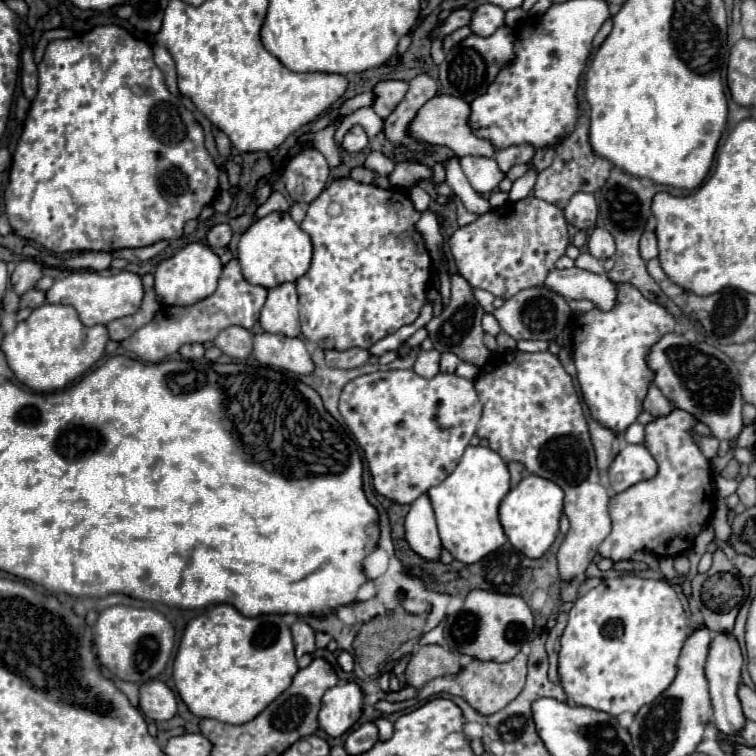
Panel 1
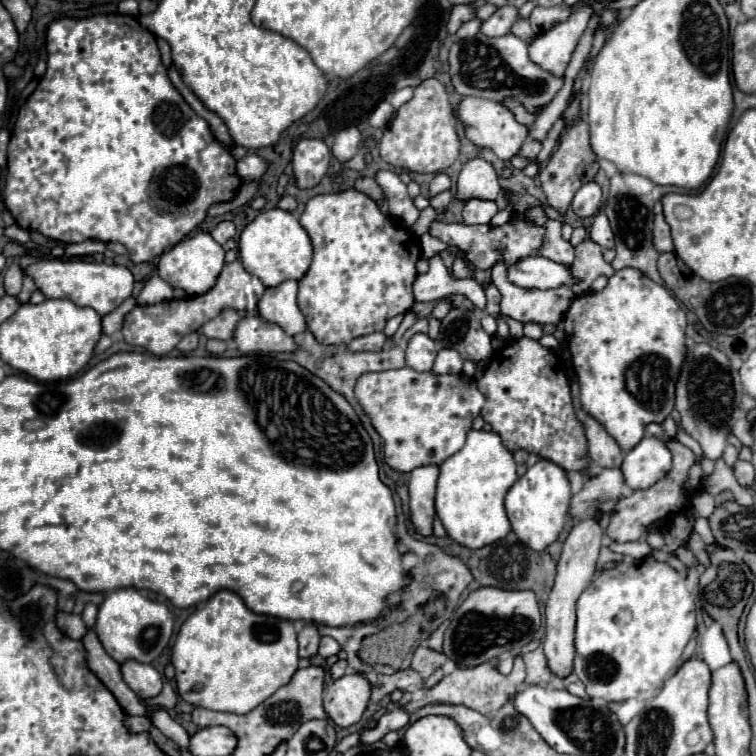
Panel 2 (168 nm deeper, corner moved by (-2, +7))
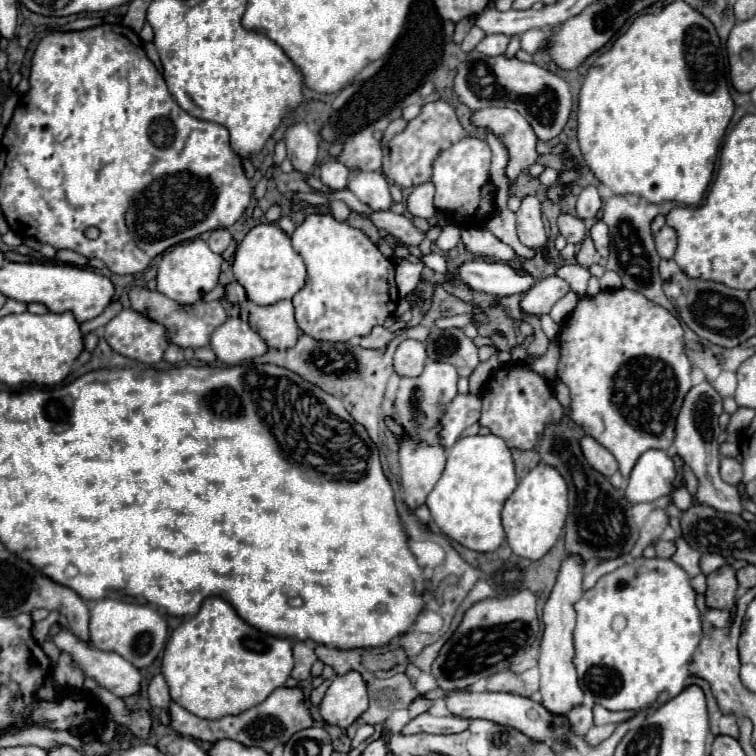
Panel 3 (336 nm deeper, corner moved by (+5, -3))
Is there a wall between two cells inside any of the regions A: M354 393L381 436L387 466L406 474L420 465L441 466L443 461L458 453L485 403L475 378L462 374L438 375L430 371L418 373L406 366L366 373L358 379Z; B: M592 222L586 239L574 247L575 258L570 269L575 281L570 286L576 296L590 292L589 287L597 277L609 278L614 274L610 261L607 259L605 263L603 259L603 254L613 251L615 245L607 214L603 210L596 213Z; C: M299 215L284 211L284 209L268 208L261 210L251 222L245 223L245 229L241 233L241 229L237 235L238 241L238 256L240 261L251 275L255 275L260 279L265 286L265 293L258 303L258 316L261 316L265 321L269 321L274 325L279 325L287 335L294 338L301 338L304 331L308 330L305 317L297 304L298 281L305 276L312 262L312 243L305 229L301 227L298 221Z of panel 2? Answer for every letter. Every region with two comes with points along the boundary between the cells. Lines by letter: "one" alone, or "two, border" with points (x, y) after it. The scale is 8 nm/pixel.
A: one
B: two, border (588, 234), (597, 243), (607, 251)
C: two, border (297, 282), (294, 279), (287, 279), (266, 288)

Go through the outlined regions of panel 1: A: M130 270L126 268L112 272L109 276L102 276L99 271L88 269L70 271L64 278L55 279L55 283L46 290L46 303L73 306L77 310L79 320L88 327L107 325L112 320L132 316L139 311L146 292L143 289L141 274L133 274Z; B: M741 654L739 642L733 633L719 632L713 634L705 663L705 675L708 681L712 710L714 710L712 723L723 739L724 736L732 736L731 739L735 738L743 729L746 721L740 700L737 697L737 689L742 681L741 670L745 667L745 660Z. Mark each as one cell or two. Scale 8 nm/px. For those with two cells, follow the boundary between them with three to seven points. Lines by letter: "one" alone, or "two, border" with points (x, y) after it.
A: one
B: one

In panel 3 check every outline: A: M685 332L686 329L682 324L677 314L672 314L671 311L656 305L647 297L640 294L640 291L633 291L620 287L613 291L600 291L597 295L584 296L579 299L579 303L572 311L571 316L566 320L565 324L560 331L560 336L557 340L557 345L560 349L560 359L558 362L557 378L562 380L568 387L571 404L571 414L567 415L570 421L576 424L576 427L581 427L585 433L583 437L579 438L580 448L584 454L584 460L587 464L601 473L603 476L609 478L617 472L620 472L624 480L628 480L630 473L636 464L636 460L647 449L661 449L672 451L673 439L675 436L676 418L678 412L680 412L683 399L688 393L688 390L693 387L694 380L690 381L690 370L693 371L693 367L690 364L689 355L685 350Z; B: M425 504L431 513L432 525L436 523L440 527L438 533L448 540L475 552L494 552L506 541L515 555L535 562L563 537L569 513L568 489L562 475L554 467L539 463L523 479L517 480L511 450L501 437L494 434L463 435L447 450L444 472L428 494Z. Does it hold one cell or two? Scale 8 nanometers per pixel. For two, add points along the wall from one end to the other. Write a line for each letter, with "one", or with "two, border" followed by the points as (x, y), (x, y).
A: two, border (584, 434), (595, 438), (614, 457), (619, 471)
B: two, border (518, 480), (511, 493), (503, 502), (500, 512), (500, 522), (506, 540)

